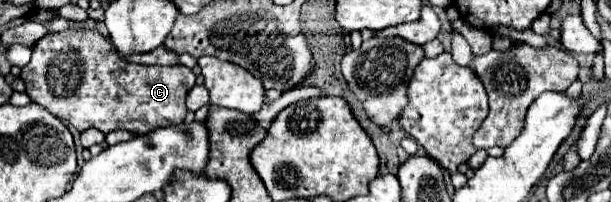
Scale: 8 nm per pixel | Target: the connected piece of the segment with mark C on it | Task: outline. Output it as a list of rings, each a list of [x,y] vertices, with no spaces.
[[[63,30],[43,36],[27,66],[21,68],[25,94],[75,130],[97,128],[103,134],[129,130],[147,134],[185,120],[185,96],[195,86],[195,74],[185,66],[143,66],[127,62],[99,32]]]

